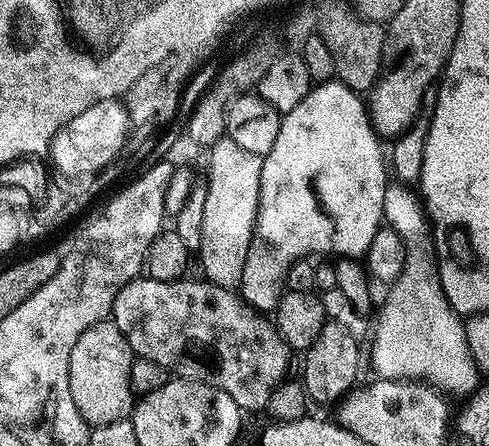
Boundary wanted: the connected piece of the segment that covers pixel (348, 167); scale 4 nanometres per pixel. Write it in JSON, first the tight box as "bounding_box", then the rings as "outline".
{"bounding_box":[238,79,390,315],"outline":[[[337,79],[313,84],[312,89],[306,95],[306,99],[302,99],[302,103],[298,103],[298,107],[294,107],[294,111],[281,116],[278,139],[274,139],[274,147],[270,147],[268,154],[263,157],[264,166],[260,180],[260,211],[256,215],[256,231],[252,235],[250,251],[246,251],[246,263],[242,266],[242,279],[238,286],[240,298],[249,308],[264,315],[271,314],[286,292],[284,280],[289,266],[295,261],[307,258],[310,255],[308,253],[312,251],[333,253],[333,258],[336,259],[341,257],[360,259],[367,254],[374,235],[378,235],[378,231],[385,224],[384,200],[386,199],[386,187],[390,184],[390,165],[386,160],[385,146],[383,149],[380,144],[382,144],[382,138],[372,126],[372,118],[368,116],[365,98]]]}

